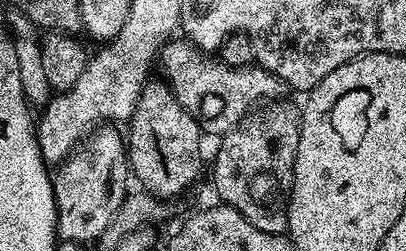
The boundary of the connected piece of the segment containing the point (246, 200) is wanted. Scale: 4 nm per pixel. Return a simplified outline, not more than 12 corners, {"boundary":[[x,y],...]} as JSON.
{"boundary":[[272,102],[219,141],[212,184],[258,230],[288,227],[301,109]]}

